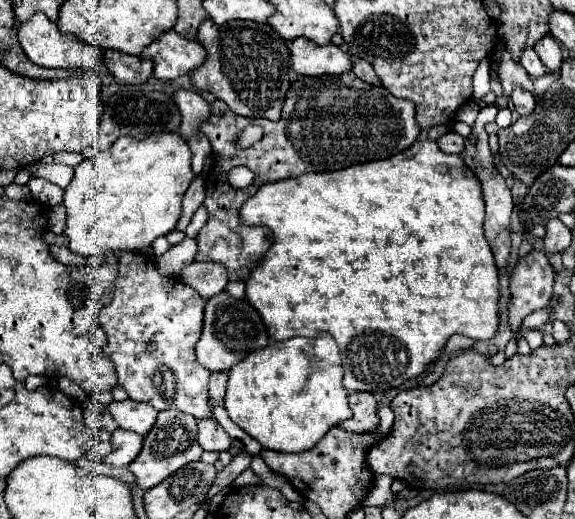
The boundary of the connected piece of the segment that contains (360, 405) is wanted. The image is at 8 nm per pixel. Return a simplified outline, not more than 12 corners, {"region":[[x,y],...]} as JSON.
{"region":[[351,393],[353,417],[339,427],[365,433],[379,427],[371,393]]}

